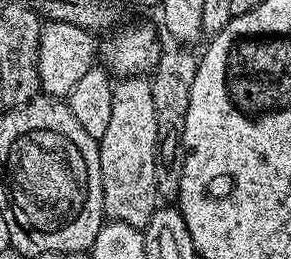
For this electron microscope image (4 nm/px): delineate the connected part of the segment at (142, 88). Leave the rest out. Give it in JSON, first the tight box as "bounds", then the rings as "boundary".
{"bounds":[98,75,160,229],"boundary":[[[127,75],[114,86],[112,115],[104,129],[104,138],[98,141],[102,189],[104,190],[104,213],[109,219],[128,222],[128,226],[145,229],[152,214],[160,207],[156,186],[156,109],[152,106],[152,86],[145,75]]]}

